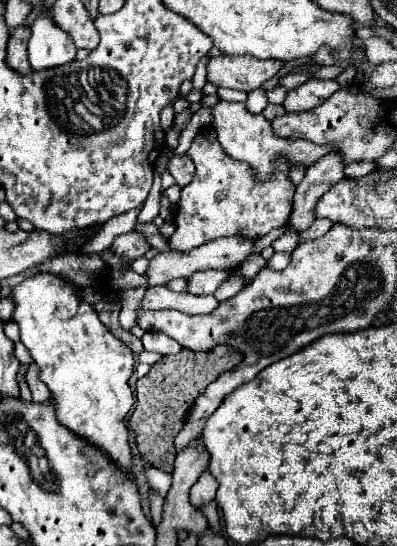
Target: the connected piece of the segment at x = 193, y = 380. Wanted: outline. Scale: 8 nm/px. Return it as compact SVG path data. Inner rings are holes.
M216 345L210 351L182 349L178 355L166 355L150 367L150 373L136 381L138 405L130 417L130 429L136 433L136 445L150 465L170 473L176 459L174 435L184 427L184 417L194 399L224 371L230 371L242 361L230 345Z

